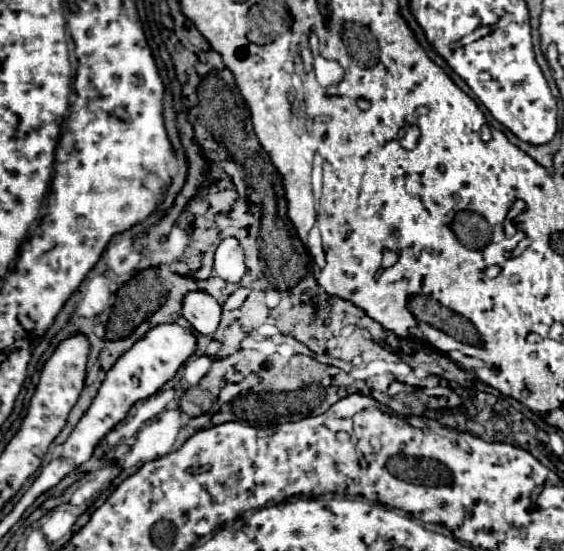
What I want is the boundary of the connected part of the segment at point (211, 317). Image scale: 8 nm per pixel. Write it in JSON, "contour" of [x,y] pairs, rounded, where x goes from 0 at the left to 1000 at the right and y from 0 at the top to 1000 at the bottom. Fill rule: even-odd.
{"contour":[[[339,528],[324,543],[324,575],[360,608],[378,608],[392,583],[392,554],[363,528]]]}

